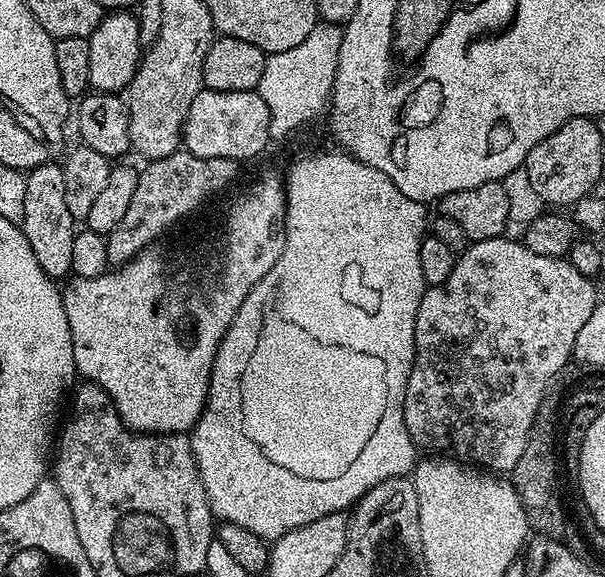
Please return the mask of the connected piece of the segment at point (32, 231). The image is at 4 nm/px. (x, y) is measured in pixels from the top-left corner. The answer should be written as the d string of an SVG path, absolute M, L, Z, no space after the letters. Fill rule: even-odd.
M50 161L32 167L25 175L25 200L19 226L43 273L47 273L54 281L61 281L61 278L64 280L71 272L71 241L75 221L67 209L67 201L63 201L63 192L66 190L67 184L63 181L63 166L60 162Z

